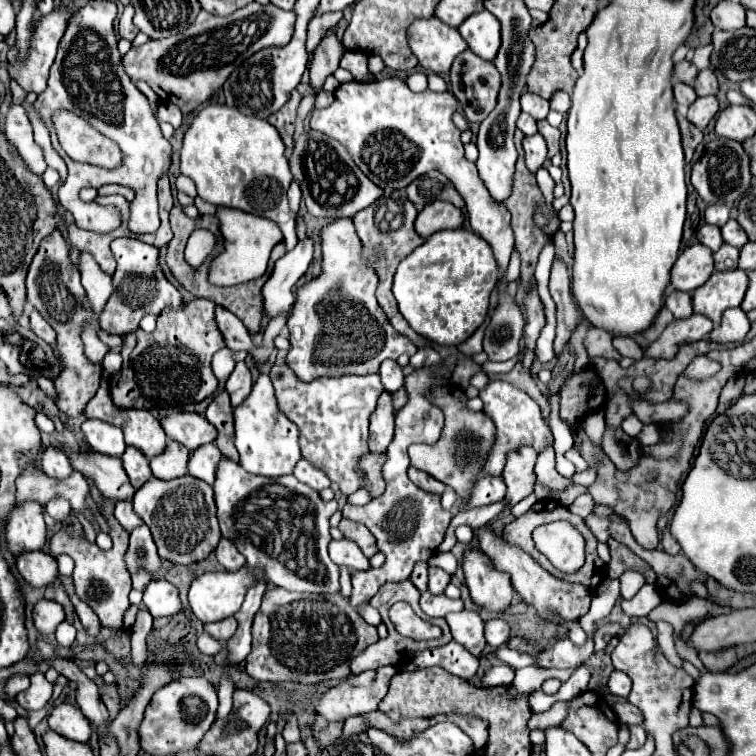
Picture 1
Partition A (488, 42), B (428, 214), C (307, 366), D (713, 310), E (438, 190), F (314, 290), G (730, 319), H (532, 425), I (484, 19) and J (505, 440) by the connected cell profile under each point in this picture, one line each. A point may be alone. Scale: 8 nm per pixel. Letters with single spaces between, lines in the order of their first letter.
A I
B
C F
D
E
G
H J

